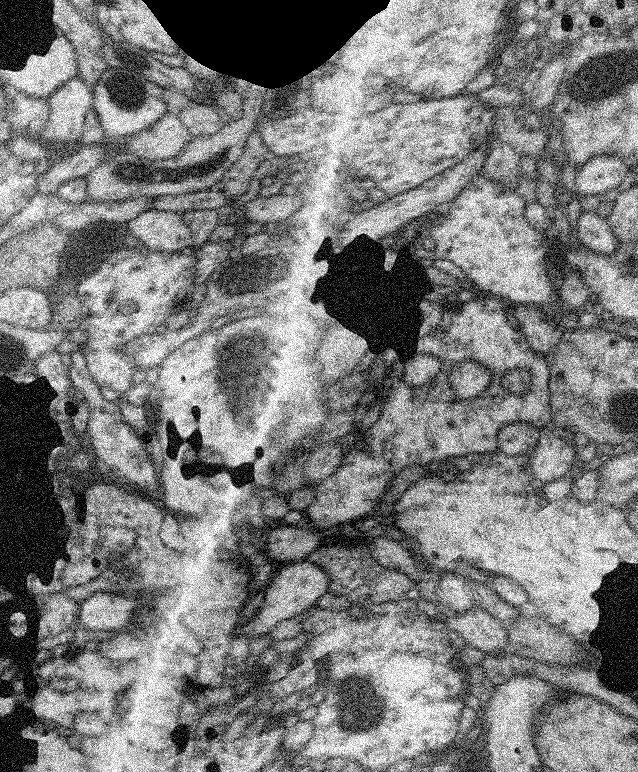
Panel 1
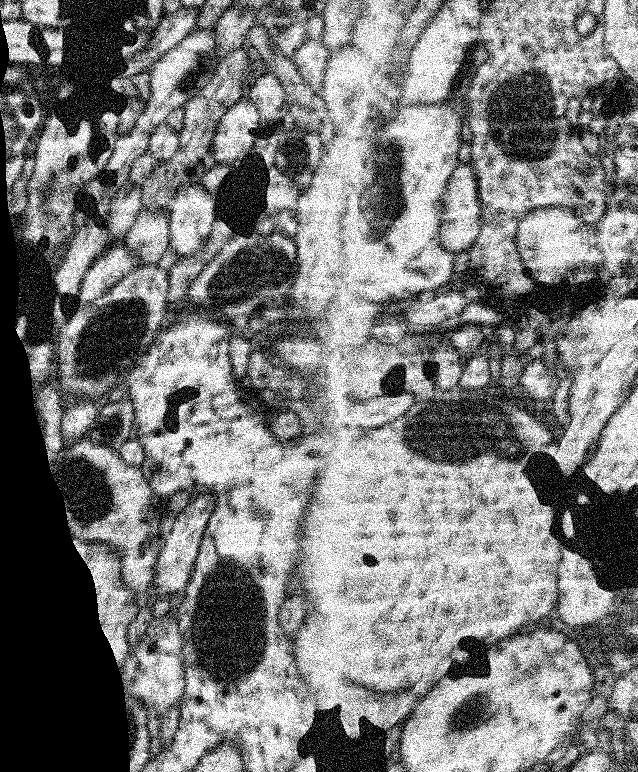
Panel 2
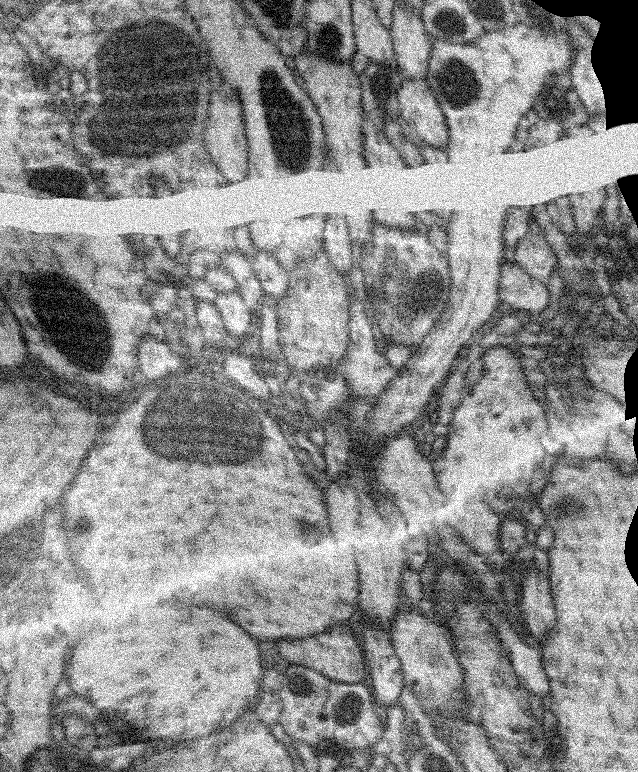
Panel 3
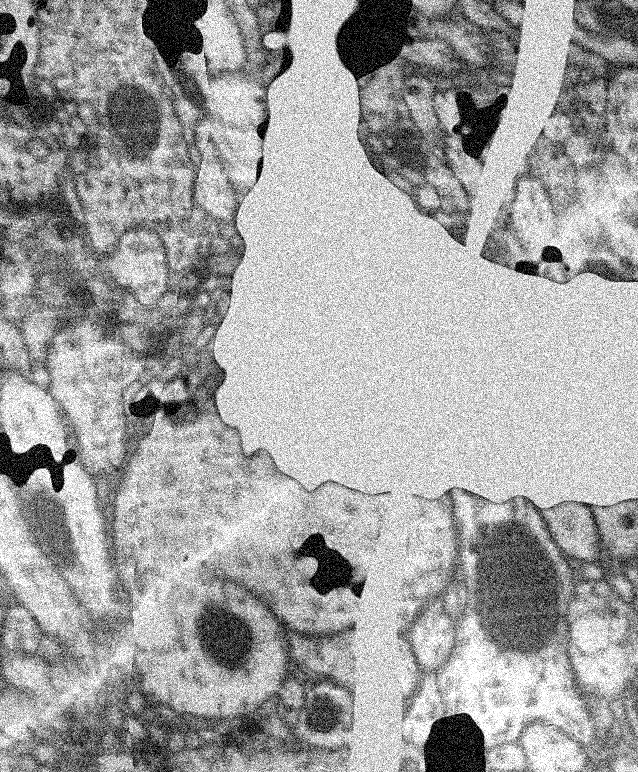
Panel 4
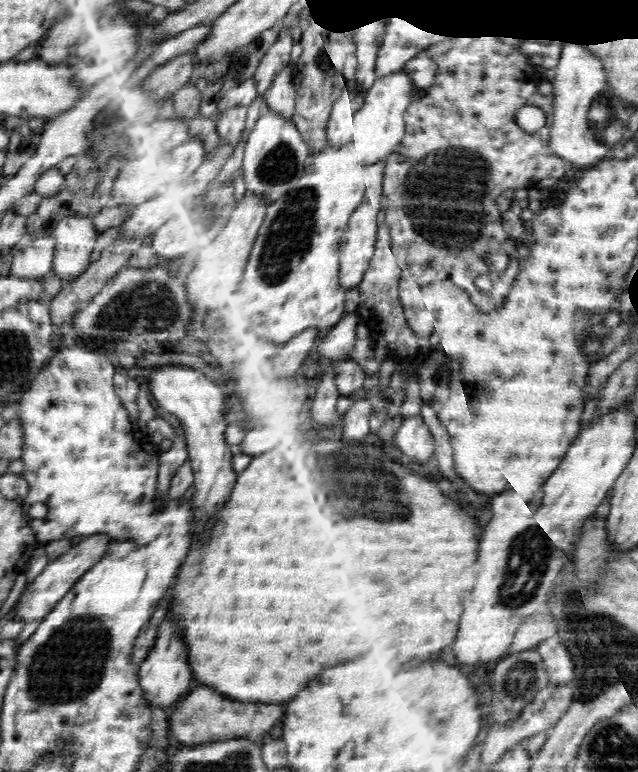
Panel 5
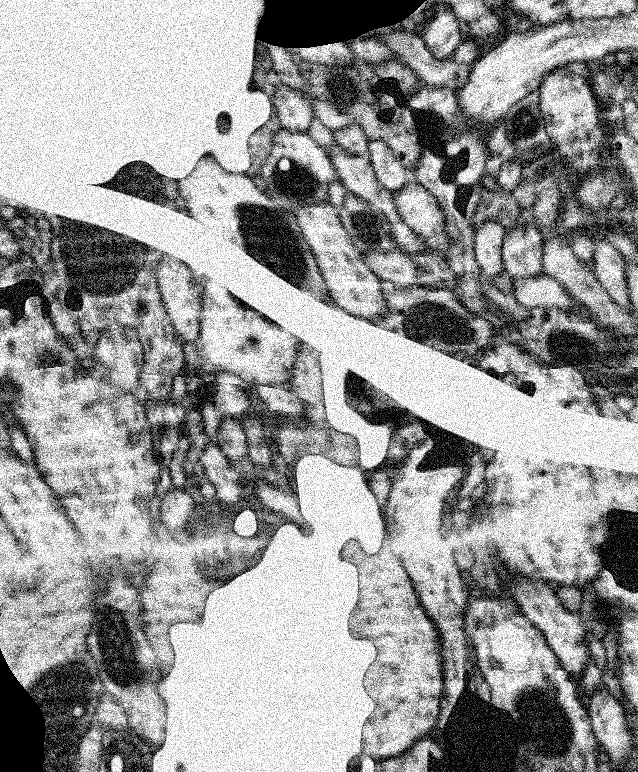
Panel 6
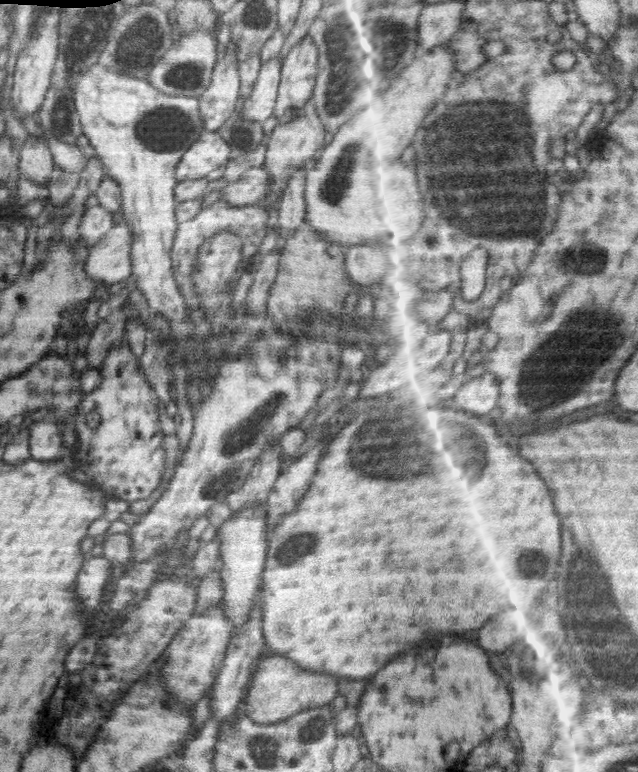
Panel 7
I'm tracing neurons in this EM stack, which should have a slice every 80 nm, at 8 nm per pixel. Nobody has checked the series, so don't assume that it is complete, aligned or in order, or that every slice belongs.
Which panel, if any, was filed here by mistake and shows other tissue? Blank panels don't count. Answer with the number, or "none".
1

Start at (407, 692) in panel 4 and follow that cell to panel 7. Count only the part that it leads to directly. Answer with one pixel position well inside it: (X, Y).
(278, 691)

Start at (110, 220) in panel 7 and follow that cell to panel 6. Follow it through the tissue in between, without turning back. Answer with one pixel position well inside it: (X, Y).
(522, 250)

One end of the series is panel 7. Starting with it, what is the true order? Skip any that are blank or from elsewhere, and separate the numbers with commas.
7, 3, 6, 5, 2, 4

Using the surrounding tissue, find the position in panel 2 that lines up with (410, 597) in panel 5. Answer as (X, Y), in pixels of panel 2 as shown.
(513, 569)

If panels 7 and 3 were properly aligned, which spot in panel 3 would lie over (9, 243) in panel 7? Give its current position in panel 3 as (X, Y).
(618, 277)

